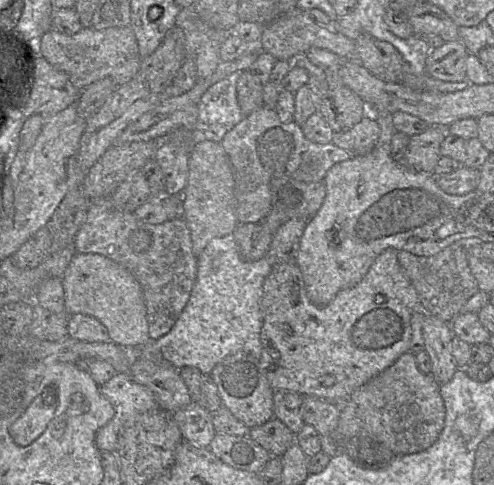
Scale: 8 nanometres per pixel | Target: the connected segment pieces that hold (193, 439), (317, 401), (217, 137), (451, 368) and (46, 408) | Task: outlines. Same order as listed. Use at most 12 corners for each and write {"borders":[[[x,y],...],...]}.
{"borders":[[[191,402],[172,413],[184,440],[208,448],[210,412]],[[304,396],[300,414],[319,435],[330,436],[340,407]],[[239,74],[201,96],[199,139],[221,142],[244,118],[236,91]],[[427,314],[422,323],[431,375],[449,382],[458,367],[451,326]],[[55,387],[40,393],[11,424],[26,447],[45,431],[57,409]]]}

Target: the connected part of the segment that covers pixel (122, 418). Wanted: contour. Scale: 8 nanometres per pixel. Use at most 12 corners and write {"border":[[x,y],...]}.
{"border":[[122,373],[101,385],[115,414],[96,433],[116,452],[122,432],[159,408],[150,389]]}

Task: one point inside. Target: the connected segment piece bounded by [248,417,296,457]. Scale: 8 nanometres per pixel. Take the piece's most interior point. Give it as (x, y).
(274, 436)

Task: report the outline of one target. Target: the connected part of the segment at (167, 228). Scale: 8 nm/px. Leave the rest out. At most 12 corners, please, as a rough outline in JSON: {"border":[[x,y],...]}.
{"border":[[90,203],[76,253],[142,287],[151,339],[172,329],[198,269],[182,216],[160,224]]}

